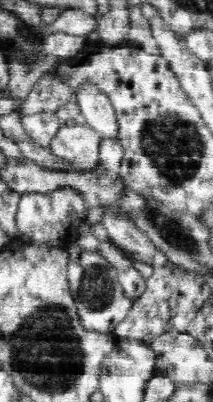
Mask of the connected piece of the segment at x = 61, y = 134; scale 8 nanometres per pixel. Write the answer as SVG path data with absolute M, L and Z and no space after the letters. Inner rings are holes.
M68 123L61 127L47 148L63 166L75 170L89 170L99 163L100 137L87 124Z

